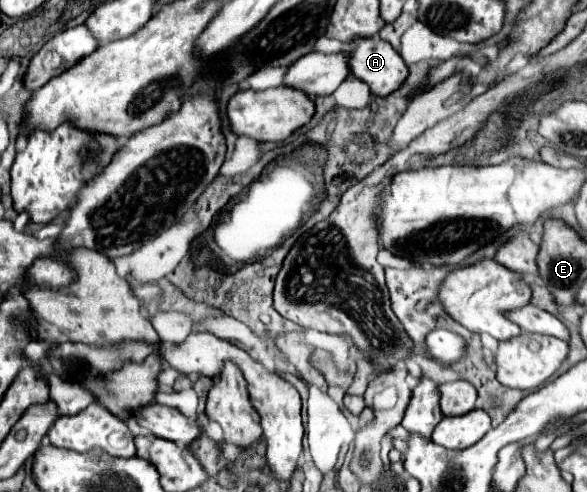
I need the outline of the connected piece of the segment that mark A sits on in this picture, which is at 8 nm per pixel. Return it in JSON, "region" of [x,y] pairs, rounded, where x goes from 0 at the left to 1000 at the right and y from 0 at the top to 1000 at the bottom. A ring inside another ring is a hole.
{"region":[[[603,75],[600,91],[593,136],[610,161],[627,169],[637,193],[658,197],[688,169],[695,136],[661,83],[647,75]]]}

